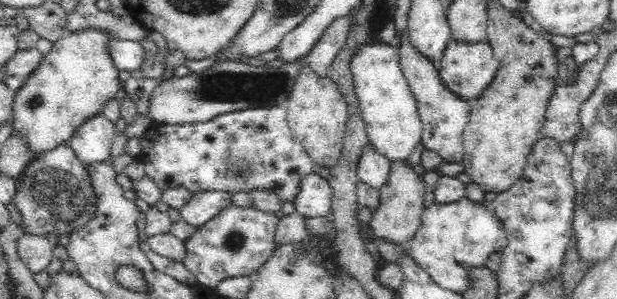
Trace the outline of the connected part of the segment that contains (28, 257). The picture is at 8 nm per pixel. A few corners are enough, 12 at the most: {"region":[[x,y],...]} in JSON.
{"region":[[25,233],[18,256],[34,274],[54,259],[46,236]]}

